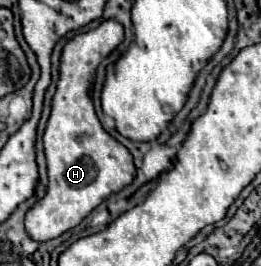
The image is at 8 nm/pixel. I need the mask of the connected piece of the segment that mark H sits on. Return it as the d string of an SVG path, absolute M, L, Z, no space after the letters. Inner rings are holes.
M105 20L97 28L73 36L61 52L57 92L53 96L51 116L43 134L49 176L47 194L25 214L25 230L35 242L53 240L75 228L109 194L131 184L135 176L133 156L103 130L89 96L89 72L97 70L99 62L117 44L121 44L121 40L123 26L117 20Z

